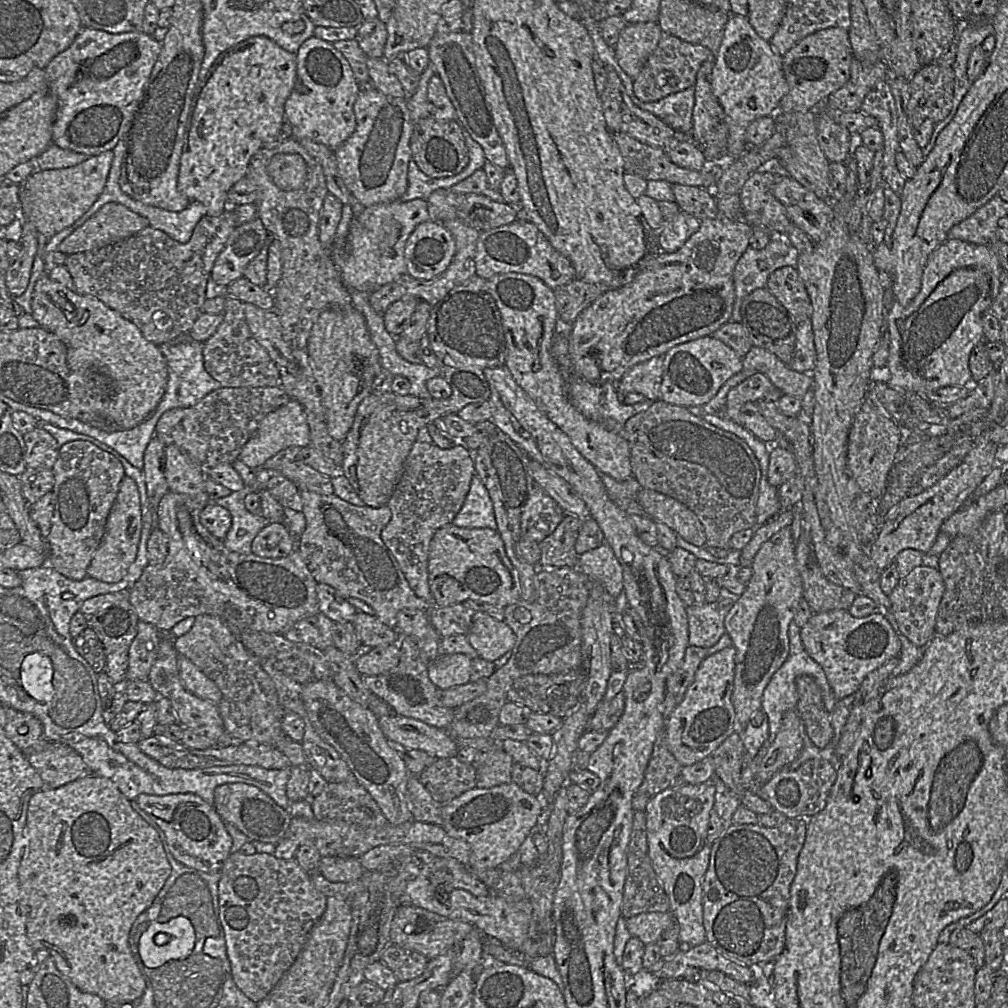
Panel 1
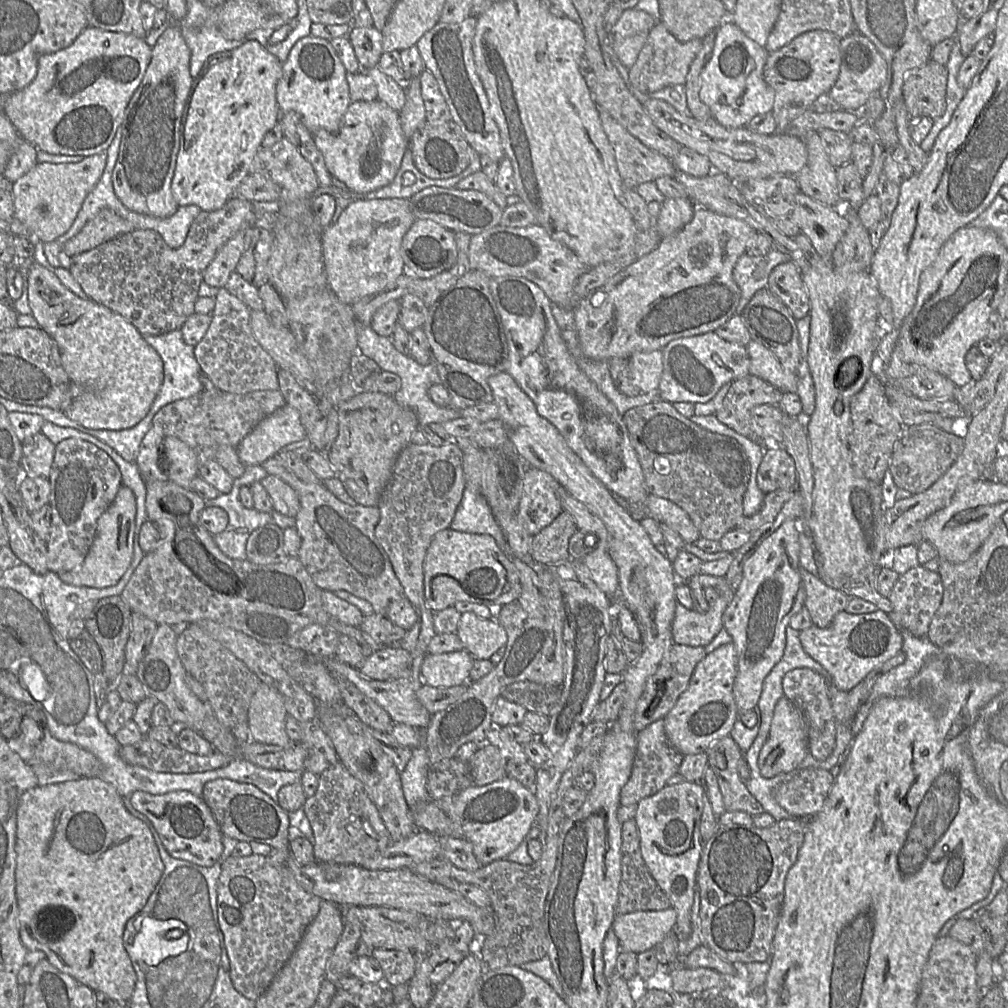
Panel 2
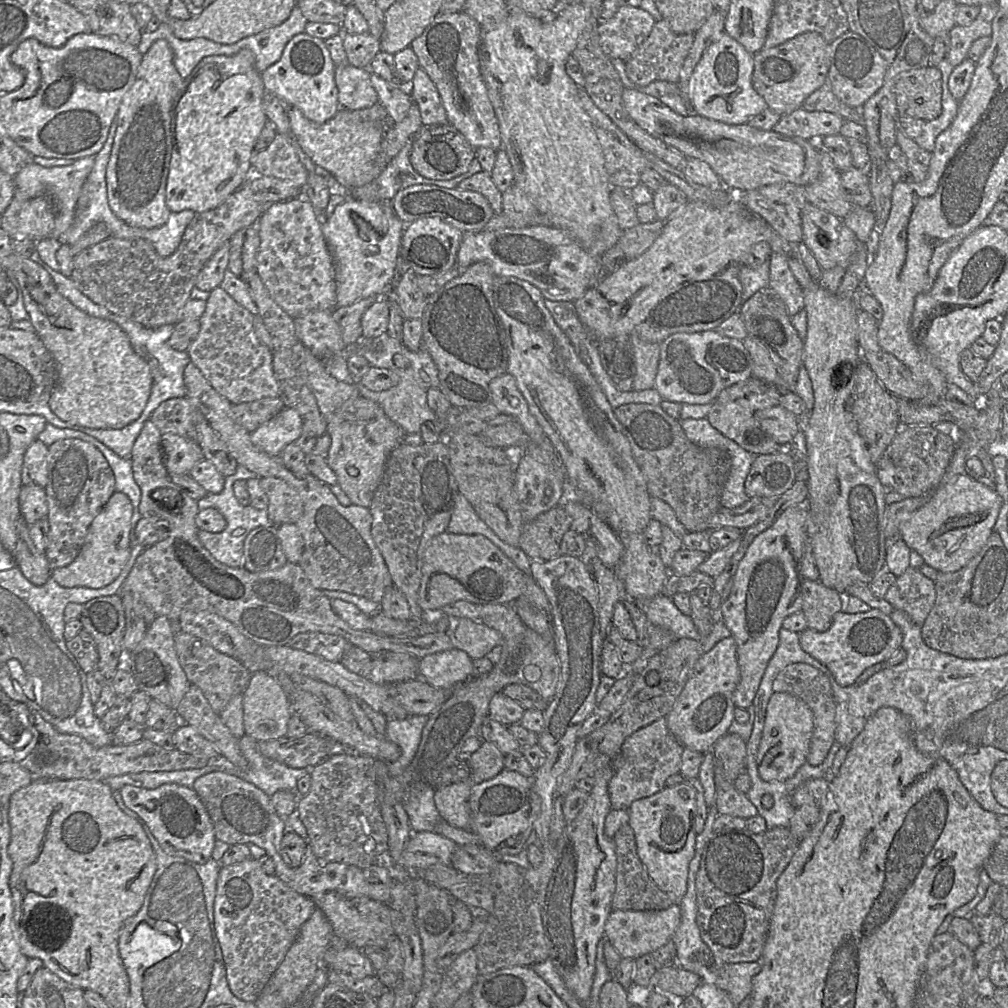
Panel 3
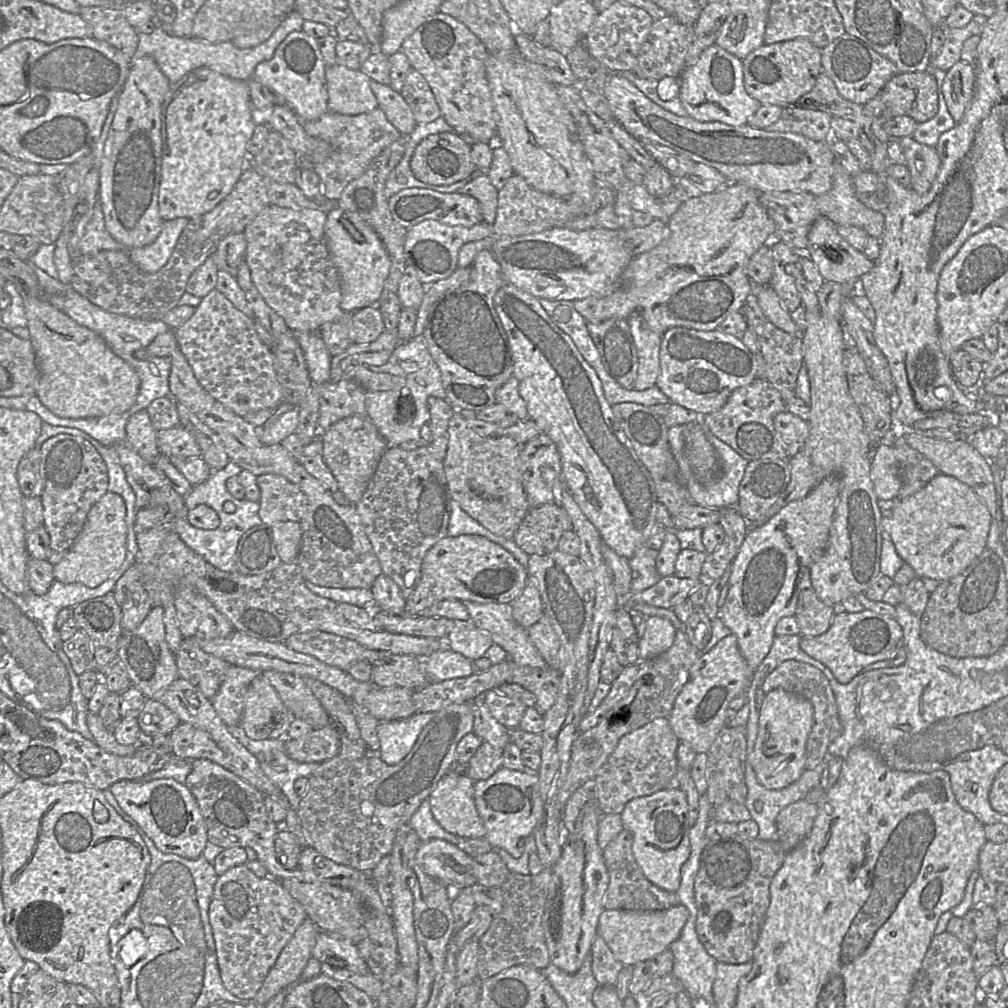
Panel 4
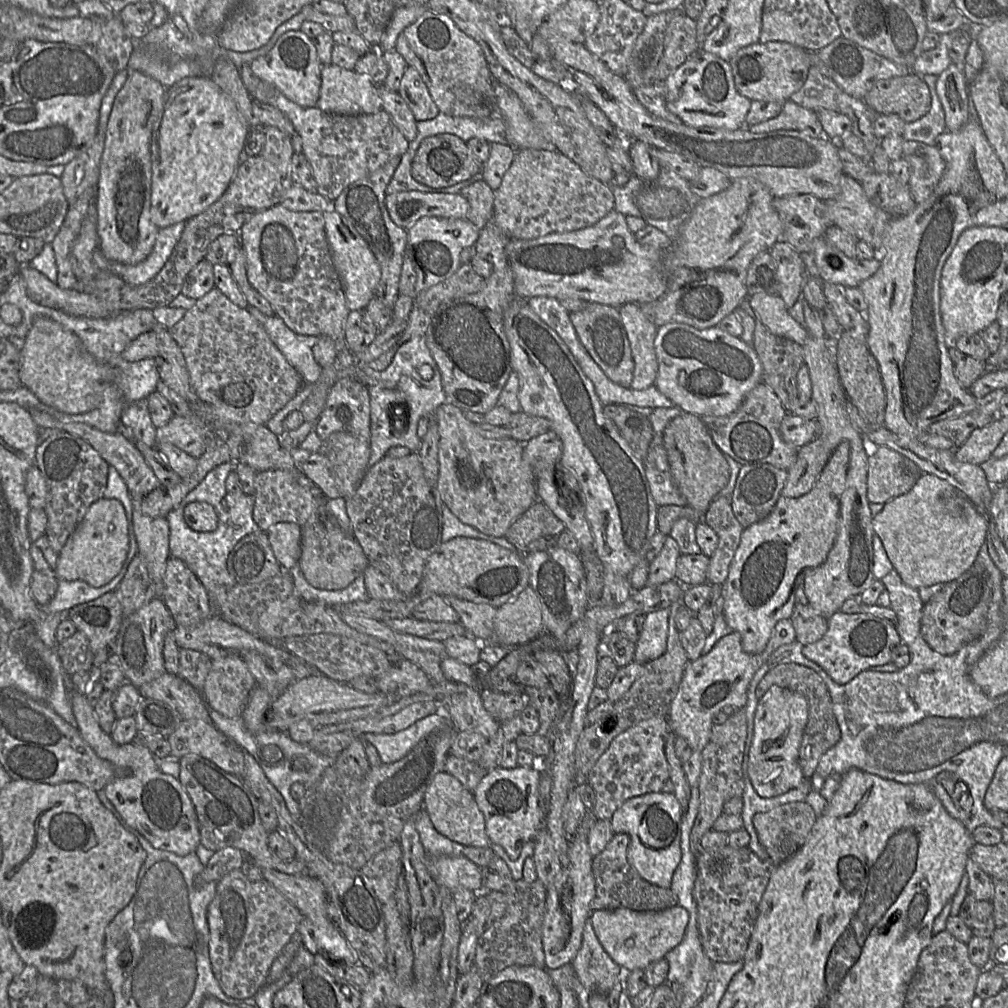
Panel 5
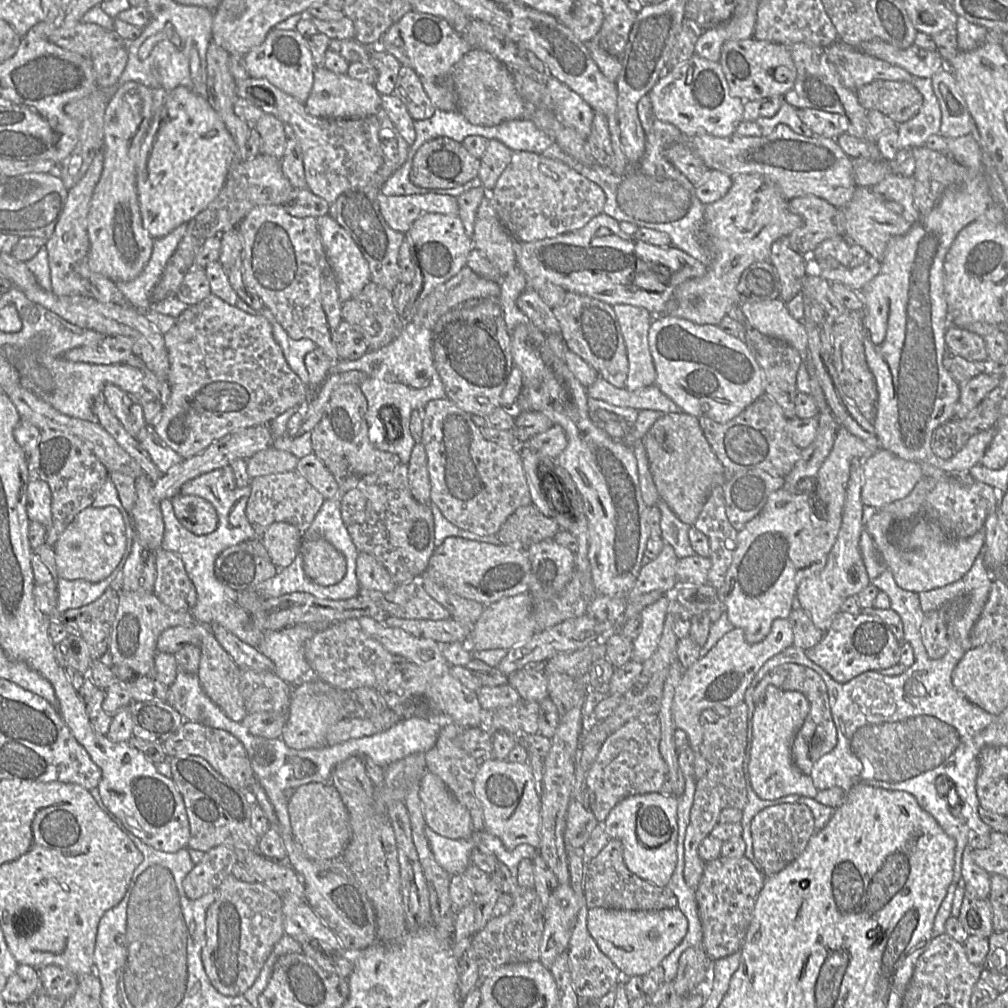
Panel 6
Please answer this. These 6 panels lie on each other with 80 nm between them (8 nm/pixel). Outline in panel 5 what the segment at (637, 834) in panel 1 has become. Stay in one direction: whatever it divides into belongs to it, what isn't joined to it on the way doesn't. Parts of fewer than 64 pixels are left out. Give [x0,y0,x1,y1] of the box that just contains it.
[591,834,678,911]

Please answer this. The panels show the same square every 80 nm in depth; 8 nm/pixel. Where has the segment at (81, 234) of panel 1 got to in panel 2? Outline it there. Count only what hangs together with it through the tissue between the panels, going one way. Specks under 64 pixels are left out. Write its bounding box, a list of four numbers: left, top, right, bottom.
[63,209,133,258]

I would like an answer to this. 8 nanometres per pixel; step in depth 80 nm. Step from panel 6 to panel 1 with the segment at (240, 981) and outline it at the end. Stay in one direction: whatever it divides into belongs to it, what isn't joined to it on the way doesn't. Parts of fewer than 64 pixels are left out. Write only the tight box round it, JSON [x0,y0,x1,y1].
[218,851,327,1004]

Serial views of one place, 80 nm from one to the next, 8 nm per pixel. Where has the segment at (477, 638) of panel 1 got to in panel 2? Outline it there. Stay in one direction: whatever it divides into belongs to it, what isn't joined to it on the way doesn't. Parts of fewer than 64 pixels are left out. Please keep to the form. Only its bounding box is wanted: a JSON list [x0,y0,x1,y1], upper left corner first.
[456,612,507,660]

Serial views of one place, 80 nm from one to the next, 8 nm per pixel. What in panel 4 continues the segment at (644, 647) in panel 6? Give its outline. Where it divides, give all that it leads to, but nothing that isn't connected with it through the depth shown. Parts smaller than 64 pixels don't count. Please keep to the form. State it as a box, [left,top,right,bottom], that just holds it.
[638,616,676,660]

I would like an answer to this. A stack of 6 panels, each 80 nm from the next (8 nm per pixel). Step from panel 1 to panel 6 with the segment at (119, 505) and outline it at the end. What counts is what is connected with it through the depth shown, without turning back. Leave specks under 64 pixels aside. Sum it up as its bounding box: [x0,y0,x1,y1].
[53,506,126,583]

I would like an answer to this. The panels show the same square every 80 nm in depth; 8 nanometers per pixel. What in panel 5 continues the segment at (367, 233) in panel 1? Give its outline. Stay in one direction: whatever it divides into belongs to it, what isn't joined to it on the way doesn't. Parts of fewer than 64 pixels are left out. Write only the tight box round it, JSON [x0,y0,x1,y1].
[322,207,381,311]

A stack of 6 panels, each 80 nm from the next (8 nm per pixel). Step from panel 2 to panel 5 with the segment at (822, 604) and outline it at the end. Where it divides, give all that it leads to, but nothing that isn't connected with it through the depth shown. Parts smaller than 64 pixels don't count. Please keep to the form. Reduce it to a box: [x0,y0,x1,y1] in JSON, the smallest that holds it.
[790,603,828,646]

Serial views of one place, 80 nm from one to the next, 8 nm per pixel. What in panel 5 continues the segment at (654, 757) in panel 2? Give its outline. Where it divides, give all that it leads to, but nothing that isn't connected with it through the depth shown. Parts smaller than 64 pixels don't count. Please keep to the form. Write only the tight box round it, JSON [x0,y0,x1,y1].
[587,717,670,820]

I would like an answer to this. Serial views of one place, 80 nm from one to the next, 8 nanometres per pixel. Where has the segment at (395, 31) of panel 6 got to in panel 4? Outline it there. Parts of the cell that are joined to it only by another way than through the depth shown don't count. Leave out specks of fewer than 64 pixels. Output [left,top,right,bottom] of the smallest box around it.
[402,12,497,144]

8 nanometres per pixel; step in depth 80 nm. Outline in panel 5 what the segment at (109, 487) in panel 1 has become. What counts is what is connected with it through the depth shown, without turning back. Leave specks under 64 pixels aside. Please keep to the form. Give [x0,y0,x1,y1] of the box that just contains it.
[34,431,108,554]

